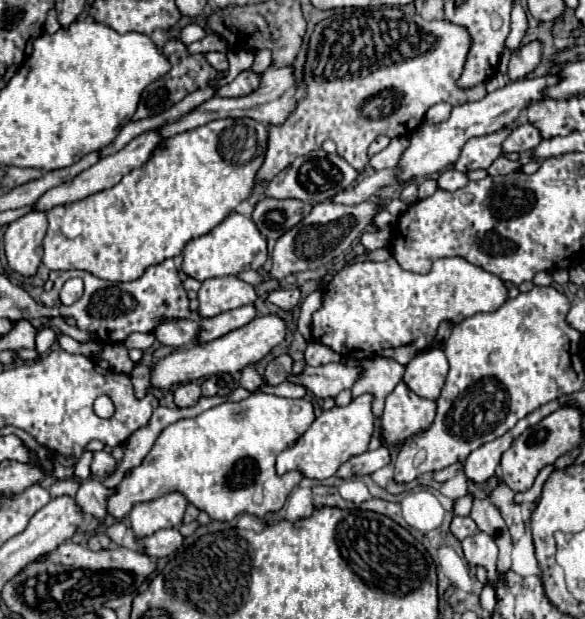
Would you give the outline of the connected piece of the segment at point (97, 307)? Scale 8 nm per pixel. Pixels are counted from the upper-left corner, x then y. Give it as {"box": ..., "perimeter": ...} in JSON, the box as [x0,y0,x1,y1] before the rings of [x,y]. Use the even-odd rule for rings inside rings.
{"box":[40,259,190,345],"perimeter":[[[166,259],[158,265],[148,267],[140,279],[130,281],[130,283],[104,281],[100,277],[94,277],[92,273],[76,271],[76,269],[50,271],[50,279],[54,281],[54,289],[44,291],[40,295],[40,303],[44,307],[60,307],[60,315],[64,319],[72,317],[76,321],[78,329],[90,333],[88,341],[98,341],[102,345],[112,343],[112,341],[126,341],[126,337],[136,331],[152,333],[160,323],[168,321],[168,319],[188,319],[190,317],[188,297],[182,287],[174,259]],[[72,277],[80,277],[84,281],[84,295],[74,305],[64,307],[64,305],[60,305],[58,293],[60,293],[62,285]]]}

